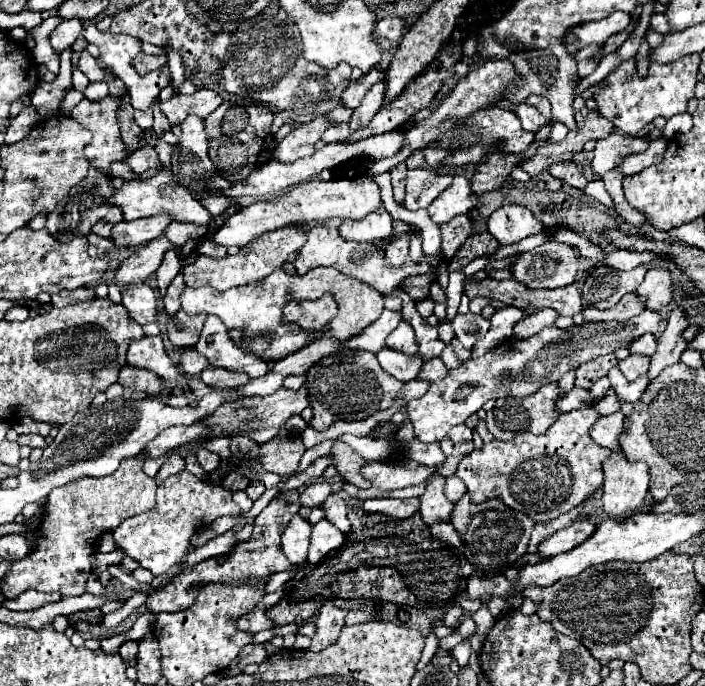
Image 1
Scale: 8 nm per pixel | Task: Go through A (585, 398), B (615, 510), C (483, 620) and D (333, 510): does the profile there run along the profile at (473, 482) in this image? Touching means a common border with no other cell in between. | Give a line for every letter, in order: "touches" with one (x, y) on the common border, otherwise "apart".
A: touches (575, 408)
B: touches (602, 469)
C: apart
D: apart

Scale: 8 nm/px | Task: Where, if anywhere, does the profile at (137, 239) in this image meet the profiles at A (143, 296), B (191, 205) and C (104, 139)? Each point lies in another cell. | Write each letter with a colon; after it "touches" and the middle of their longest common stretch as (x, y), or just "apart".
A: apart
B: touches (151, 216)
C: apart

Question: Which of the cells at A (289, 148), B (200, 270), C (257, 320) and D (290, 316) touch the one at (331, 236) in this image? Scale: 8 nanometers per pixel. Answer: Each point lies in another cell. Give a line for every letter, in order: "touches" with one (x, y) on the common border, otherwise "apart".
A: apart
B: touches (302, 245)
C: touches (346, 274)
D: apart

